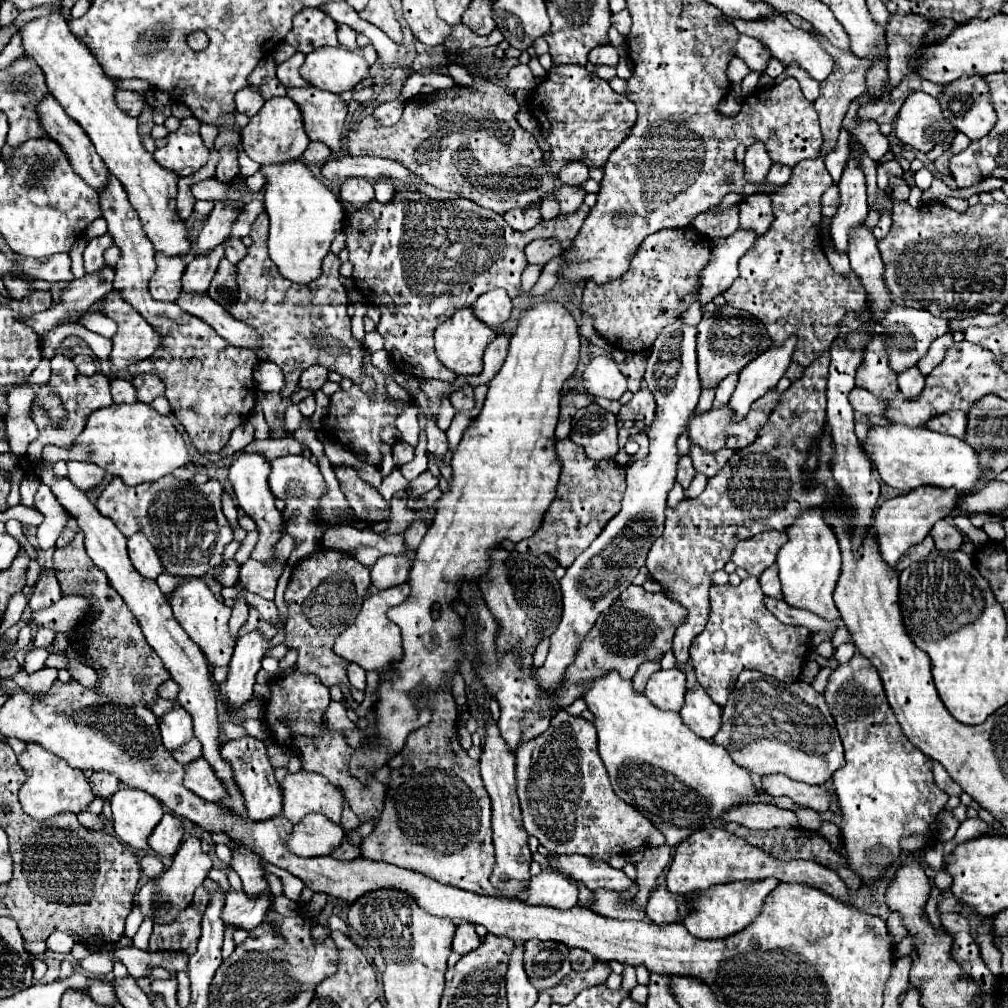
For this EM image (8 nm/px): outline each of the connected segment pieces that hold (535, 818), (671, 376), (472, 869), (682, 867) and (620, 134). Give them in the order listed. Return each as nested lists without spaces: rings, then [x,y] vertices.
[[[560,710],[552,716],[550,728],[526,742],[522,748],[516,748],[516,780],[524,828],[528,834],[536,836],[540,844],[550,850],[550,854],[582,854],[592,860],[608,862],[618,848],[628,848],[628,832],[634,832],[634,848],[658,848],[664,844],[664,836],[658,828],[614,794],[608,772],[598,754],[598,738],[592,722]]]
[[[680,314],[672,320],[672,324],[664,326],[646,364],[644,378],[658,406],[654,424],[646,432],[650,438],[650,452],[646,458],[632,462],[632,466],[626,470],[628,484],[622,496],[622,510],[604,526],[600,536],[574,560],[560,580],[564,602],[562,620],[550,638],[550,652],[544,666],[536,670],[536,676],[540,676],[544,684],[556,684],[556,680],[564,676],[564,668],[572,664],[572,656],[580,646],[582,636],[586,636],[586,632],[592,628],[598,614],[604,612],[608,604],[612,604],[612,600],[616,600],[616,596],[620,596],[620,592],[632,584],[638,568],[642,568],[646,562],[650,546],[664,528],[666,496],[676,482],[676,438],[684,430],[688,416],[694,412],[702,390],[696,364],[696,326],[686,324]]]
[[[430,690],[428,704],[432,706],[432,720],[424,728],[410,732],[404,748],[400,750],[404,764],[390,772],[390,784],[380,822],[372,834],[362,840],[360,852],[368,860],[382,860],[400,868],[408,868],[434,878],[440,884],[494,896],[496,890],[490,884],[490,872],[494,866],[490,798],[480,778],[480,762],[472,760],[458,742],[458,706],[450,690]]]
[[[704,828],[692,834],[688,840],[684,840],[684,844],[678,844],[666,882],[668,882],[670,892],[688,894],[688,892],[708,890],[710,886],[724,884],[724,882],[734,882],[734,880],[744,880],[744,878],[760,880],[768,876],[774,876],[780,882],[804,882],[818,890],[828,892],[830,896],[842,902],[850,902],[846,884],[830,868],[822,864],[814,864],[812,860],[788,860],[788,862],[778,860],[756,846],[748,846],[744,838],[738,838],[724,828]]]
[[[552,66],[546,80],[534,88],[528,108],[550,144],[546,160],[548,170],[556,174],[558,166],[552,162],[584,160],[590,168],[604,166],[610,152],[628,138],[632,122],[636,122],[636,104],[616,94],[606,80],[590,74],[584,66]]]

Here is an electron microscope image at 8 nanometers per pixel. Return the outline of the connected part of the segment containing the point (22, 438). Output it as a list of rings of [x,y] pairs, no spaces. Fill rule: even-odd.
[[[49,363],[39,364],[24,384],[14,386],[8,392],[8,414],[4,416],[4,422],[10,436],[10,452],[16,456],[24,456],[28,444],[40,436],[40,430],[30,416],[30,408],[32,400],[36,398],[37,385],[48,383],[51,374]]]

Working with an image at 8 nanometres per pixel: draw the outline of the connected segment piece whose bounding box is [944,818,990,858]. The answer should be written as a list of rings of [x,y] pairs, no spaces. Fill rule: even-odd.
[[[966,818],[960,824],[956,836],[952,840],[944,842],[944,858],[948,858],[948,854],[954,852],[952,848],[962,844],[964,840],[970,840],[970,838],[976,838],[976,836],[982,836],[982,834],[988,834],[988,832],[990,832],[990,828],[988,828],[988,824],[982,818]]]

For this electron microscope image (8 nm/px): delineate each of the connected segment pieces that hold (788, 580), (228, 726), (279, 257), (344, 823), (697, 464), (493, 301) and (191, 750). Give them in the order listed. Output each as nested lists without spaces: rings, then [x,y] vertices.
[[[818,506],[818,508],[806,508],[800,512],[794,524],[786,528],[788,542],[780,548],[776,556],[776,564],[780,568],[784,602],[834,620],[834,618],[840,618],[840,612],[832,600],[832,592],[840,576],[842,558],[840,558],[838,538],[832,526],[826,522],[824,510],[826,510],[824,506]]]
[[[222,720],[222,732],[224,732],[224,736],[226,736],[228,740],[230,740],[230,738],[240,738],[240,736],[244,736],[244,734],[246,734],[242,726],[232,724],[230,720]]]
[[[302,160],[264,164],[260,166],[260,172],[266,176],[264,206],[270,216],[270,258],[284,278],[298,284],[308,284],[320,276],[322,258],[328,254],[332,240],[342,228],[342,202],[314,176],[314,172]]]
[[[346,802],[346,804],[344,804],[344,810],[342,812],[342,817],[339,822],[340,826],[344,828],[345,832],[350,832],[360,825],[360,820],[354,814],[354,812],[349,808],[350,806]]]
[[[692,446],[692,462],[694,462],[694,468],[696,468],[696,472],[702,472],[704,476],[714,476],[726,462],[728,462],[728,458],[732,456],[734,452],[732,450],[728,450],[728,448],[724,448],[724,450],[720,450],[720,452],[704,452],[700,446]]]
[[[498,288],[498,290],[490,290],[486,294],[482,294],[474,304],[472,304],[476,316],[484,322],[488,322],[488,326],[498,326],[502,322],[506,322],[510,318],[512,312],[512,300],[506,294],[506,290]]]
[[[194,738],[194,740],[190,740],[188,744],[184,744],[184,748],[178,748],[172,756],[174,756],[176,762],[180,762],[182,766],[188,766],[188,764],[196,762],[196,760],[202,756],[202,746],[200,746],[200,742]]]

